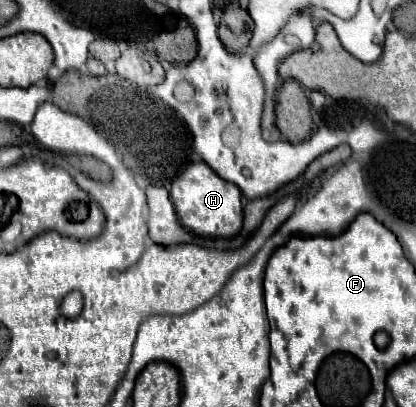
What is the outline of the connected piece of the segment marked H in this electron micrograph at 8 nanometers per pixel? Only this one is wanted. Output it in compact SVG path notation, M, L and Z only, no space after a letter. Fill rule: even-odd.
M205 162L191 164L181 176L177 176L171 184L171 202L175 214L183 228L191 230L197 236L205 238L233 238L239 234L243 224L243 204L241 204L241 190L237 186L217 178Z

